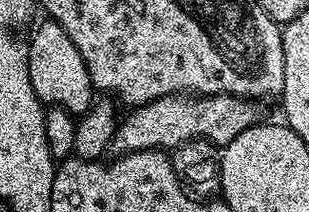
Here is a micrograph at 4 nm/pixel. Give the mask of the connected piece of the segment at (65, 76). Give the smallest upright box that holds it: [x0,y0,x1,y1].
[28,20,94,116]

